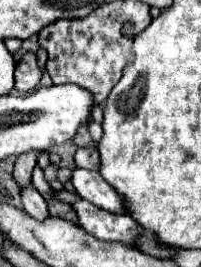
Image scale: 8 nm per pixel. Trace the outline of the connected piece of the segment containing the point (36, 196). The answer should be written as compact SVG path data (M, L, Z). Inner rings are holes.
M27 183L23 187L19 187L19 193L21 193L21 203L23 203L23 209L35 217L35 219L43 219L49 215L49 209L47 209L47 201L41 197L41 193L35 189L33 183Z

